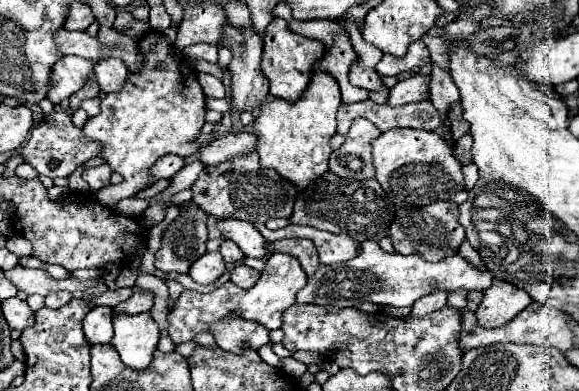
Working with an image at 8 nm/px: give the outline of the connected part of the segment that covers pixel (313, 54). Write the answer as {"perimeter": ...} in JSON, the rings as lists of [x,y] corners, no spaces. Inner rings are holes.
{"perimeter":[[[273,19],[271,25],[267,27],[267,35],[263,39],[263,63],[261,63],[263,75],[269,79],[269,85],[271,85],[271,95],[285,99],[289,103],[295,103],[309,87],[313,67],[321,61],[323,53],[325,53],[325,45],[321,41],[301,37],[301,35],[289,31],[289,27],[283,19]]]}

